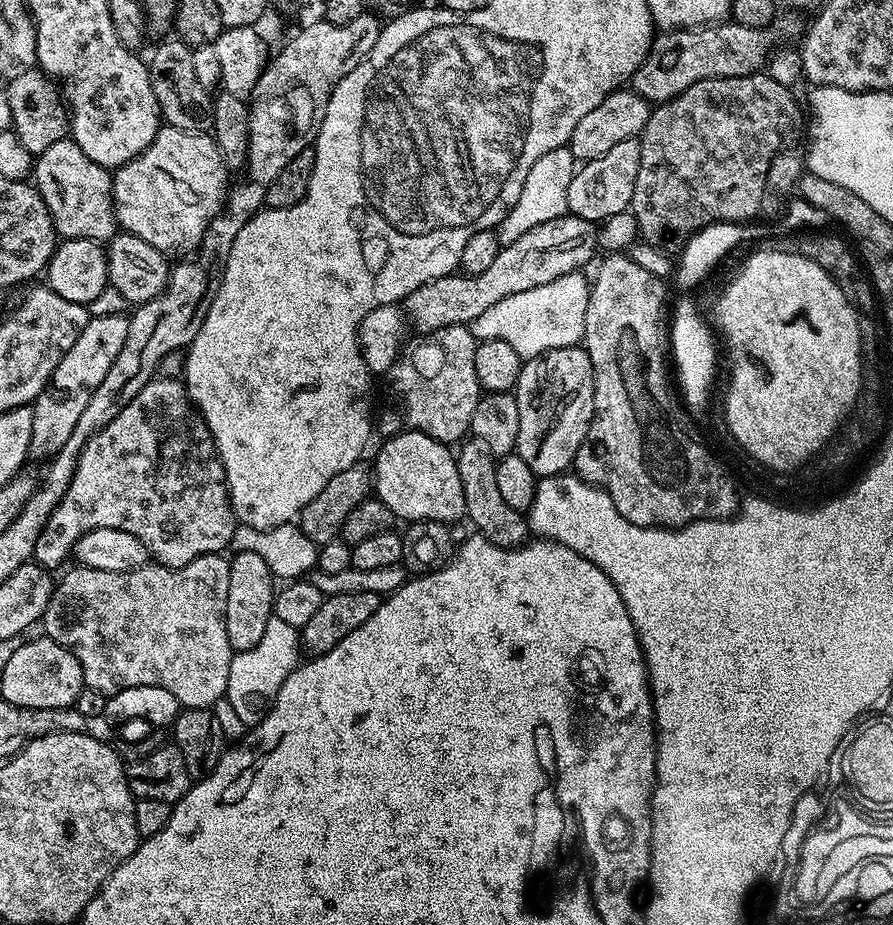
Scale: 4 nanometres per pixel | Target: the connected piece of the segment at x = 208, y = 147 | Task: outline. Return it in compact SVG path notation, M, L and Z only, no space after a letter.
M161 126L158 130L158 134L154 138L154 142L150 142L150 146L146 146L146 150L142 150L142 154L138 154L138 158L134 158L130 162L123 164L122 167L115 169L112 178L112 205L116 208L117 225L119 225L123 231L130 233L132 236L142 238L142 242L150 242L150 246L154 246L154 250L163 252L165 256L172 258L175 257L175 252L184 252L180 254L195 253L196 249L200 247L202 238L206 234L206 230L210 226L212 219L214 219L219 212L224 211L229 191L230 173L227 166L222 162L222 154L218 154L218 146L211 135Z

